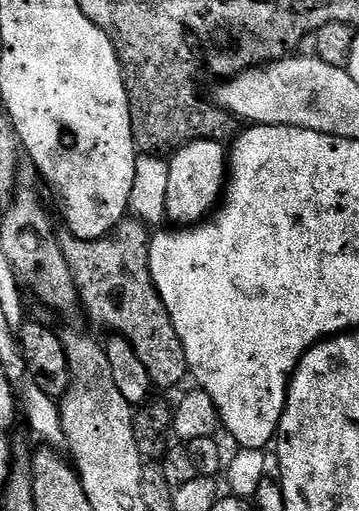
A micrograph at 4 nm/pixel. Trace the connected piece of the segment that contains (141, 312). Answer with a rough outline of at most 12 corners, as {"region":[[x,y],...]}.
{"region":[[149,226],[60,237],[79,304],[153,386],[189,370],[148,270]]}

